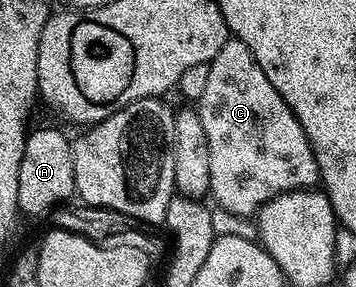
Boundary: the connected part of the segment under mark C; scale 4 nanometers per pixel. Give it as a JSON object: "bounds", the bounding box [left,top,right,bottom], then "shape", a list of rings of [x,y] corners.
{"bounds":[196,39,319,218],"shape":[[[231,39],[220,47],[220,51],[216,51],[208,65],[208,83],[204,95],[200,95],[196,108],[200,123],[204,123],[204,132],[208,134],[209,196],[218,200],[217,208],[249,218],[273,197],[319,184],[316,155],[308,143],[308,135],[304,135],[304,127],[300,127],[294,112],[288,103],[284,103],[276,87],[268,83],[268,75],[260,71],[260,63],[256,63],[252,51],[248,51],[244,42]]]}

